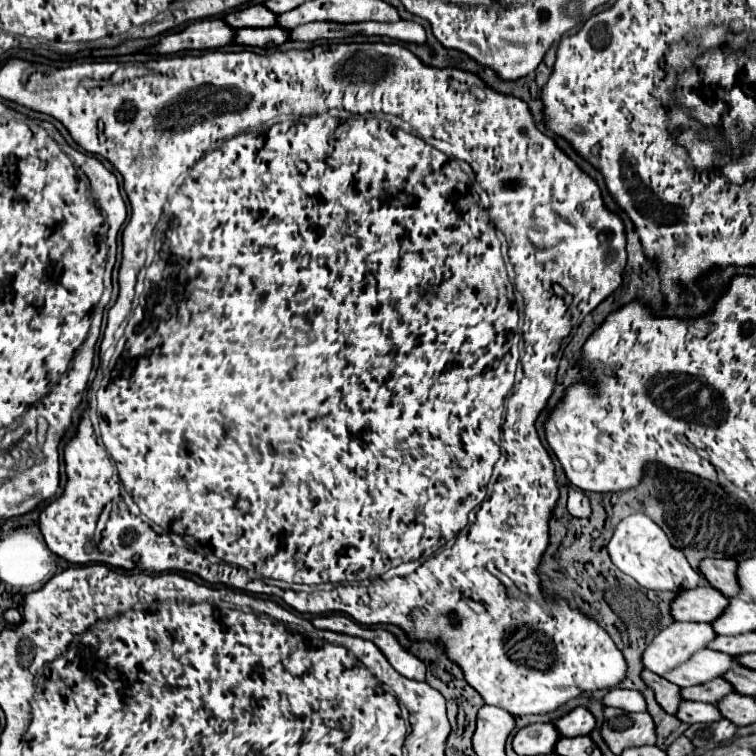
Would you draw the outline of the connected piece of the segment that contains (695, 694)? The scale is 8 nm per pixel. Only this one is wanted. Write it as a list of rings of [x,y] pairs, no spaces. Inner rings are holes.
[[[718,677],[716,681],[708,681],[704,685],[696,685],[696,687],[688,687],[682,689],[682,697],[688,701],[704,701],[704,703],[716,703],[720,699],[724,699],[728,693],[732,693],[732,685]]]

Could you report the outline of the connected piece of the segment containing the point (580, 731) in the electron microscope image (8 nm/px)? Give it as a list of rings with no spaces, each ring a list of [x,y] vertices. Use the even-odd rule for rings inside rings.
[[[576,707],[568,715],[558,719],[554,725],[564,737],[580,737],[592,733],[592,729],[596,727],[596,719],[586,707]]]

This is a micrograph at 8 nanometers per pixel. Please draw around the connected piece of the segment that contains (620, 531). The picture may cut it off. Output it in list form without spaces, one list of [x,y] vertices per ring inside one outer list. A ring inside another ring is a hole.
[[[634,513],[618,523],[618,527],[614,529],[614,537],[608,543],[608,553],[612,557],[612,563],[620,571],[636,579],[644,589],[680,593],[686,589],[694,589],[700,583],[700,575],[690,567],[682,549],[670,545],[668,535],[644,513]]]

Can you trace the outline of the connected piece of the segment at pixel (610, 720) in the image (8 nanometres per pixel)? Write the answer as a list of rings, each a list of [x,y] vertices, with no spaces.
[[[618,707],[604,709],[604,723],[600,725],[600,733],[616,755],[628,747],[656,743],[656,725],[650,713],[628,713]]]

